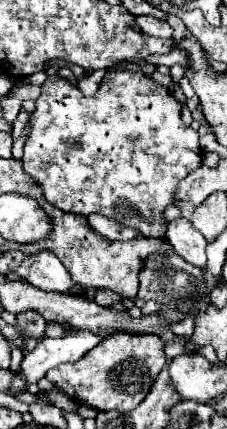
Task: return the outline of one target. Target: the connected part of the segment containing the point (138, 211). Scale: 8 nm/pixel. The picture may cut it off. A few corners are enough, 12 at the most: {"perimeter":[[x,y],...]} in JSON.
{"perimeter":[[144,73],[52,75],[24,171],[54,207],[164,237],[202,165]]}

